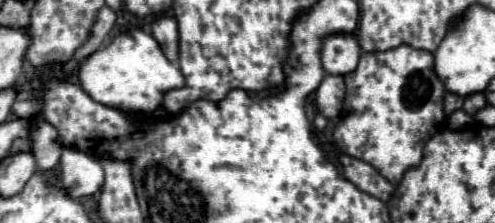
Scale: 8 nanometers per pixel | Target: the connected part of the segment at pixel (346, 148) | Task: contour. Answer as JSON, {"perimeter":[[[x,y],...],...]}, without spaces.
{"perimeter":[[[399,45],[387,51],[363,53],[357,69],[345,75],[345,87],[347,87],[347,93],[345,93],[341,117],[333,129],[335,145],[343,153],[369,163],[389,183],[397,185],[407,169],[419,165],[423,157],[421,155],[423,145],[427,143],[431,133],[437,133],[439,125],[445,123],[445,113],[443,113],[445,85],[439,81],[433,69],[433,55],[429,51],[411,49],[409,45]]]}

